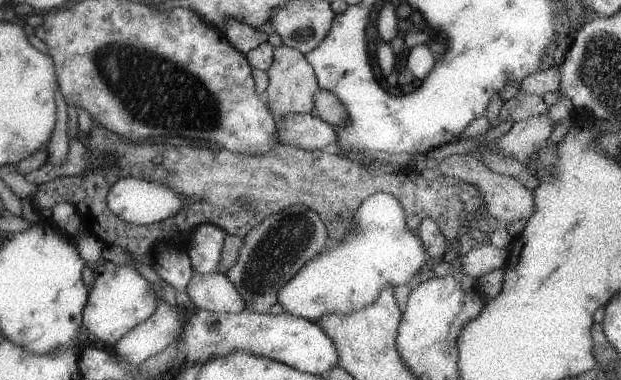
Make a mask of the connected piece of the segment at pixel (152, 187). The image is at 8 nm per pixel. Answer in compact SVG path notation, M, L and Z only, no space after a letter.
M122 178L110 188L110 192L107 194L107 207L114 216L117 216L124 223L148 227L159 224L166 219L174 220L172 216L178 214L186 200L184 195L179 195L170 187L154 180Z

